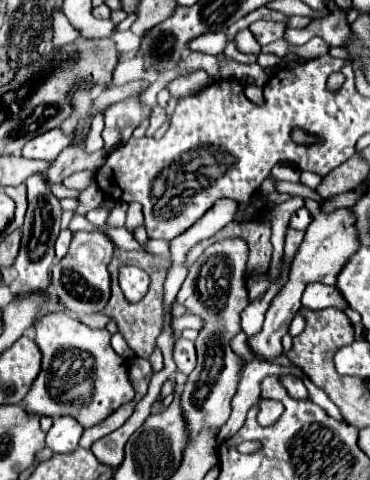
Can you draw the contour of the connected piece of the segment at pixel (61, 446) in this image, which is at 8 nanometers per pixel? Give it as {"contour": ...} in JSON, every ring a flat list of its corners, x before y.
{"contour":[[70,415,58,417,54,419,54,425,50,427,50,431,46,433,46,445,54,453,70,453,78,447,82,431,84,431,82,425,78,425,74,417]]}

